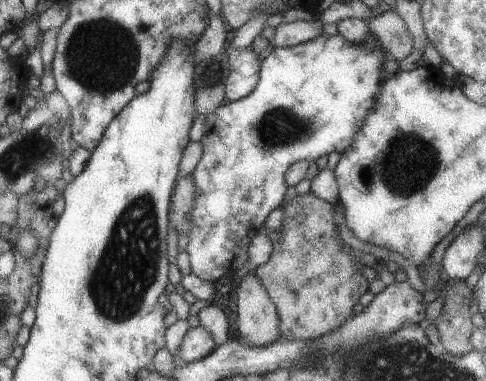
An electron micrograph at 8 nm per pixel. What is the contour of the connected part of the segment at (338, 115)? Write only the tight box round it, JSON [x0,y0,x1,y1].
[186,33,391,284]

